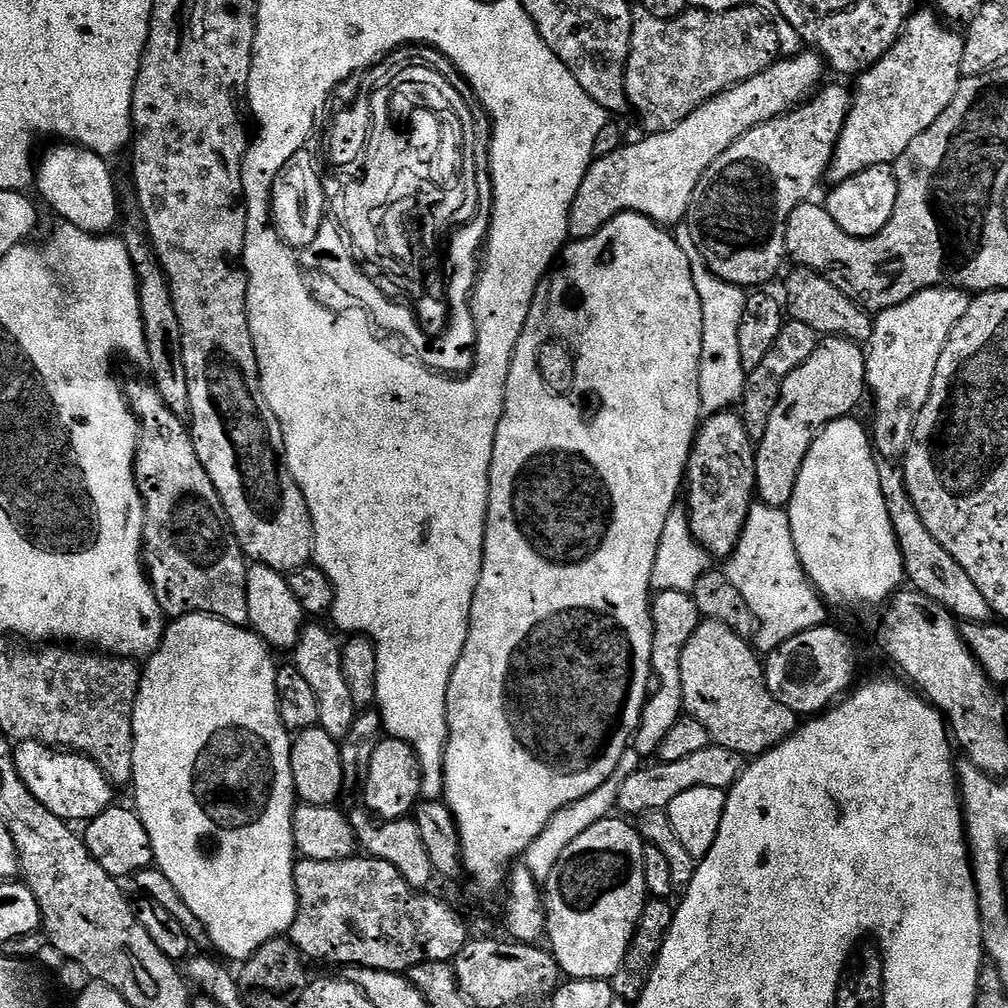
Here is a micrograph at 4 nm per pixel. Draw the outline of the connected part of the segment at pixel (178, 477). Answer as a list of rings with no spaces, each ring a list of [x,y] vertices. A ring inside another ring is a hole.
[[[147,379],[127,385],[128,405],[140,422],[136,485],[144,499],[144,551],[152,589],[165,617],[204,612],[231,624],[248,624],[248,569],[210,474],[198,458],[189,425],[176,416]]]

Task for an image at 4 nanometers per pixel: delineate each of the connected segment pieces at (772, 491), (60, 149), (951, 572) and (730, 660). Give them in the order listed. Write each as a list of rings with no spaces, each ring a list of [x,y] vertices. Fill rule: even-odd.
[[[824,336],[820,341],[820,345],[814,350],[814,354],[810,354],[810,358],[806,358],[806,362],[802,362],[802,366],[798,366],[798,370],[790,373],[790,378],[786,378],[786,382],[782,382],[782,394],[778,398],[778,406],[774,406],[774,414],[770,414],[770,423],[766,426],[766,434],[755,445],[756,449],[756,496],[759,503],[769,504],[775,508],[787,509],[788,503],[792,500],[794,494],[794,486],[798,482],[798,474],[802,470],[802,462],[806,462],[806,454],[810,450],[810,446],[818,438],[818,434],[826,426],[830,426],[830,422],[835,420],[843,420],[851,417],[852,412],[860,404],[860,399],[865,399],[866,385],[868,382],[868,375],[866,374],[866,352],[863,347],[855,340],[848,340],[844,336]]]
[[[60,142],[57,143],[57,148],[52,148],[48,153],[44,156],[44,161],[41,159],[38,164],[38,171],[36,174],[36,178],[34,181],[35,191],[40,191],[40,196],[45,200],[46,203],[49,204],[50,207],[53,208],[54,211],[57,212],[61,217],[59,218],[63,223],[73,224],[74,226],[78,226],[82,230],[86,230],[87,232],[95,232],[97,234],[108,234],[112,227],[117,227],[118,224],[118,216],[116,220],[116,184],[112,181],[112,172],[108,169],[109,161],[105,159],[105,157],[99,156],[97,152],[91,152],[88,148],[82,148],[78,144],[73,144],[71,142]]]
[[[892,462],[881,463],[878,482],[882,486],[882,502],[886,502],[886,514],[890,514],[890,526],[894,530],[894,538],[902,554],[907,583],[926,598],[938,602],[945,610],[952,613],[957,621],[970,624],[989,623],[994,616],[990,602],[982,598],[982,590],[974,586],[970,574],[966,574],[966,570],[962,570],[962,566],[954,562],[954,558],[940,545],[938,538],[934,538],[934,534],[926,530],[918,510],[914,510],[910,490],[906,490],[903,467]]]
[[[701,619],[694,634],[690,634],[690,642],[686,642],[682,650],[682,698],[685,713],[706,726],[712,743],[726,746],[726,750],[734,750],[745,758],[755,758],[778,747],[798,727],[796,713],[782,706],[782,702],[770,694],[756,648],[745,637],[734,634],[730,626],[722,626],[722,622]]]

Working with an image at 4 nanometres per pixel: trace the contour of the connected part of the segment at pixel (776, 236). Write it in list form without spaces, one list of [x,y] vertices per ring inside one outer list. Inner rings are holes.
[[[836,84],[823,88],[791,112],[783,112],[778,118],[762,122],[762,126],[754,126],[754,130],[742,134],[742,138],[738,138],[730,150],[714,158],[706,174],[702,174],[688,207],[686,226],[694,238],[694,246],[698,246],[702,258],[706,258],[706,266],[710,266],[722,282],[756,290],[768,286],[784,260],[786,264],[786,222],[796,207],[813,199],[812,191],[825,179],[842,126],[852,108],[849,89]]]

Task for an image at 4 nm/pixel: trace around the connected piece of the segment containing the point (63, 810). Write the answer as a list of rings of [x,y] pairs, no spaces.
[[[33,740],[19,741],[14,751],[16,769],[22,782],[26,782],[30,794],[34,794],[34,798],[38,798],[38,802],[42,802],[46,810],[58,814],[58,818],[69,822],[87,822],[113,807],[114,785],[89,756],[52,748],[48,744]]]

